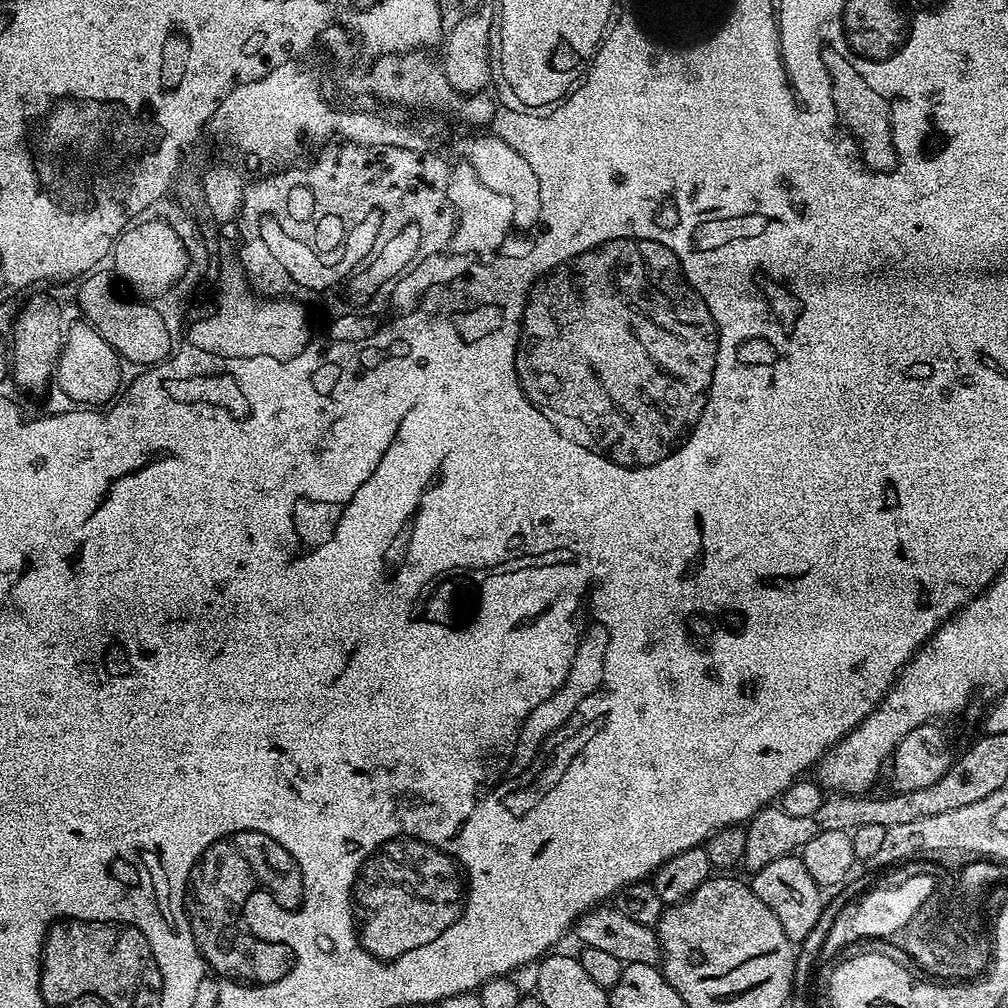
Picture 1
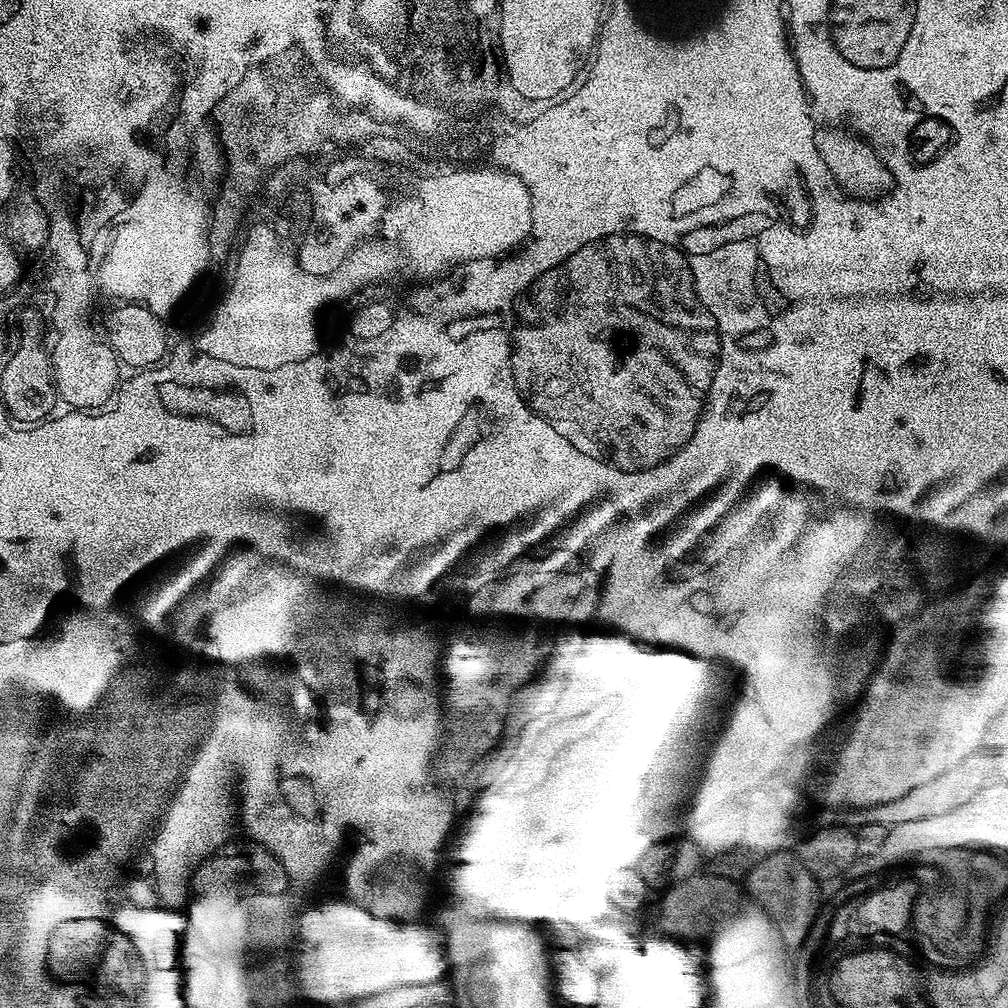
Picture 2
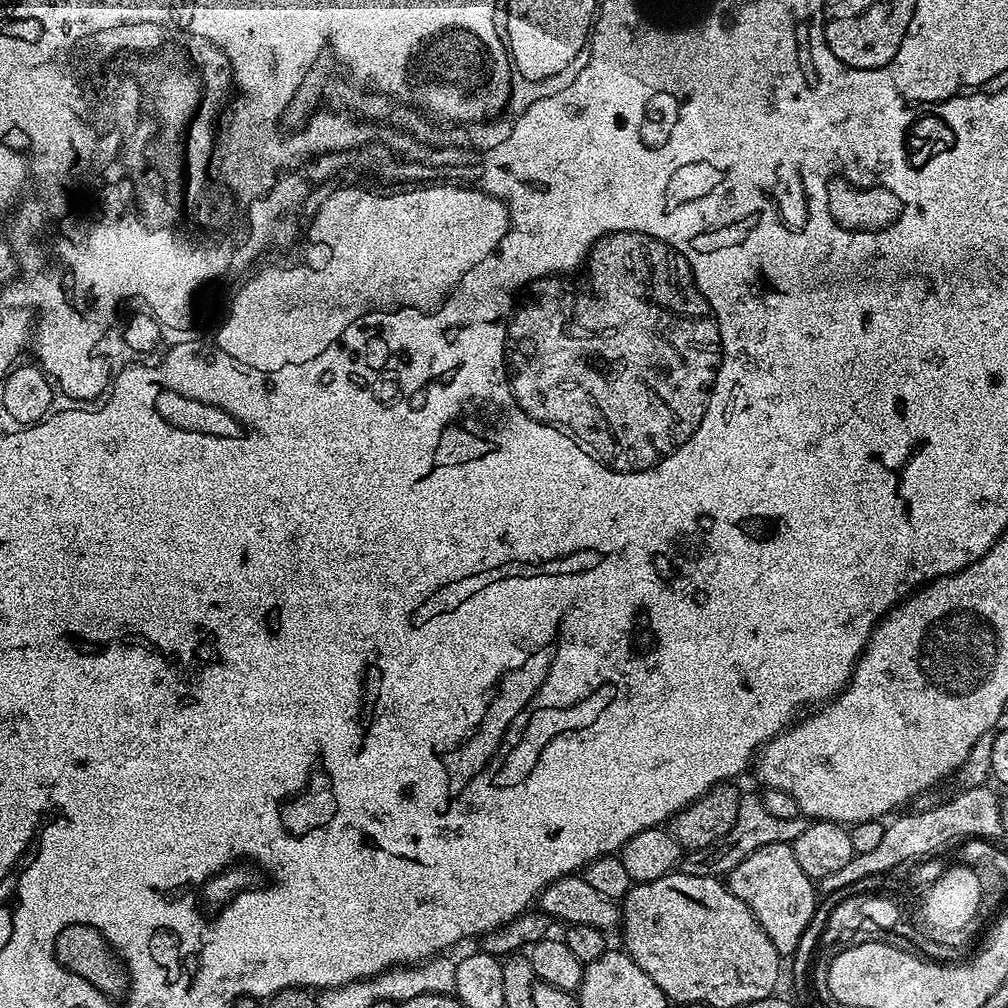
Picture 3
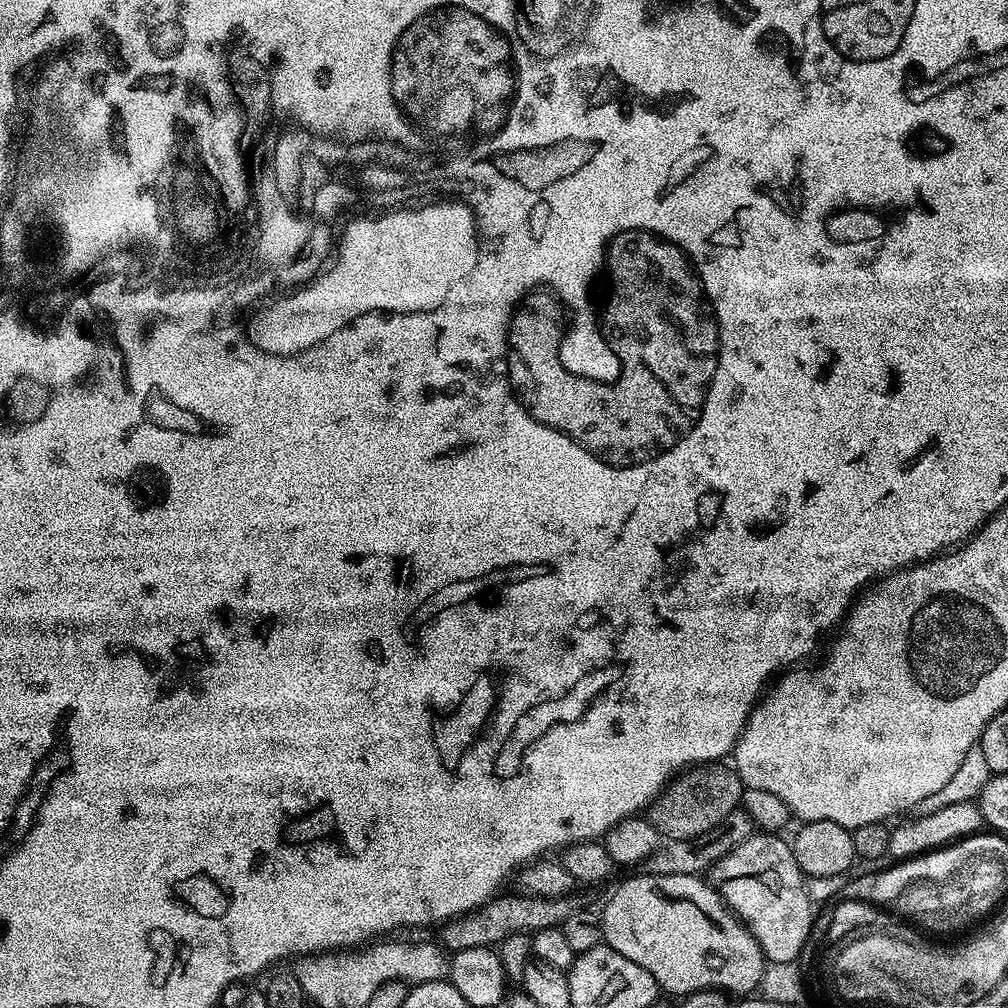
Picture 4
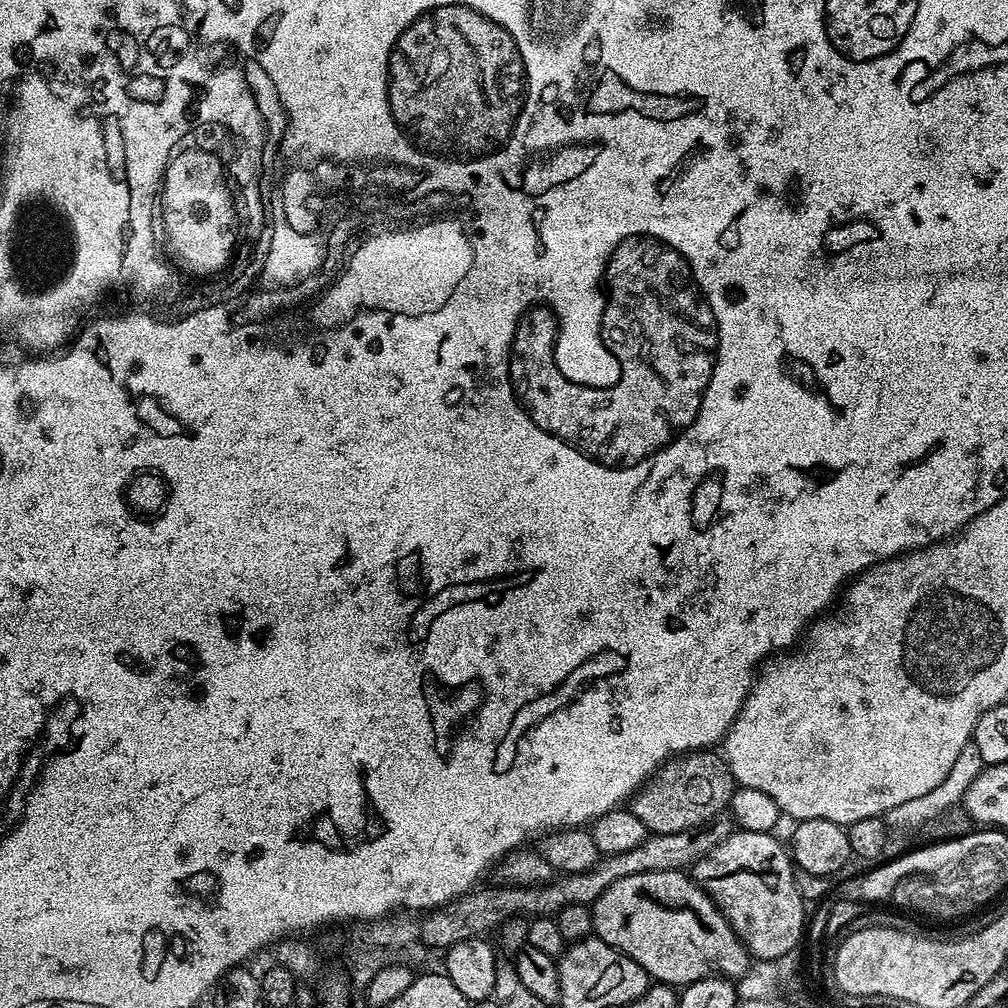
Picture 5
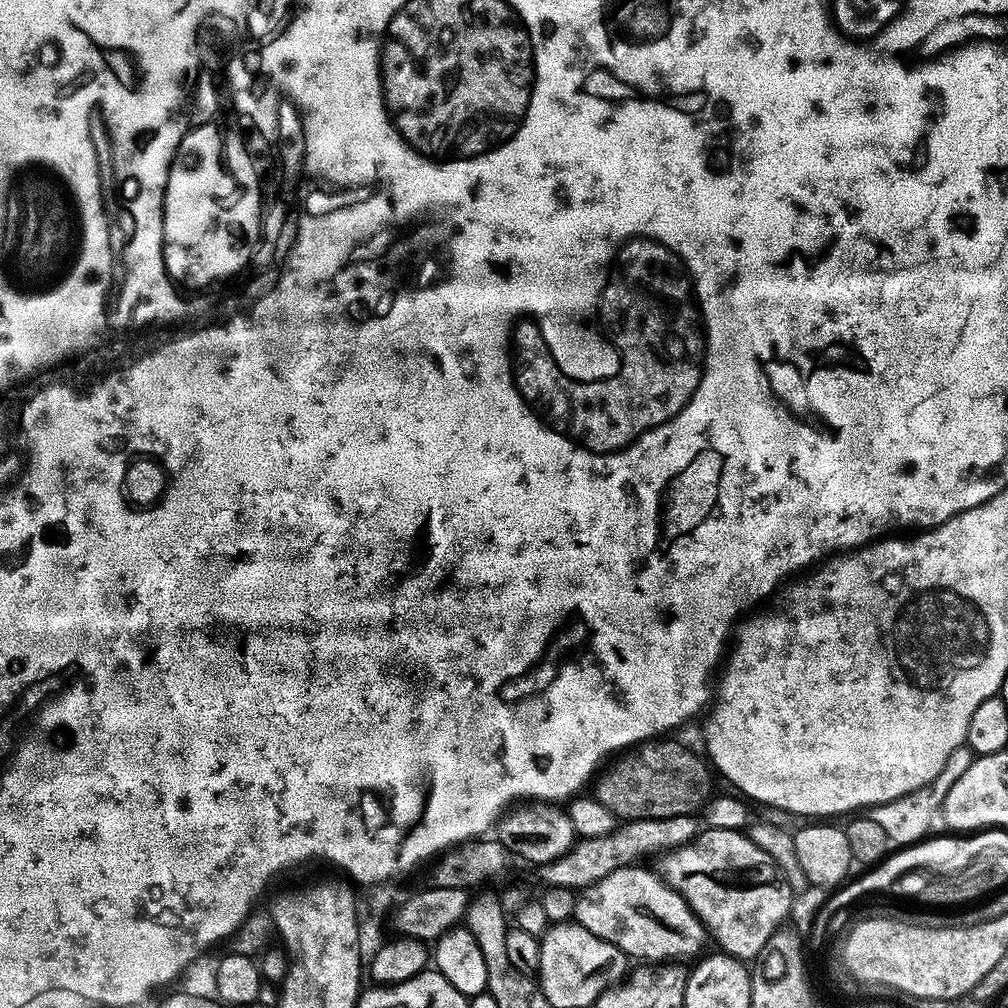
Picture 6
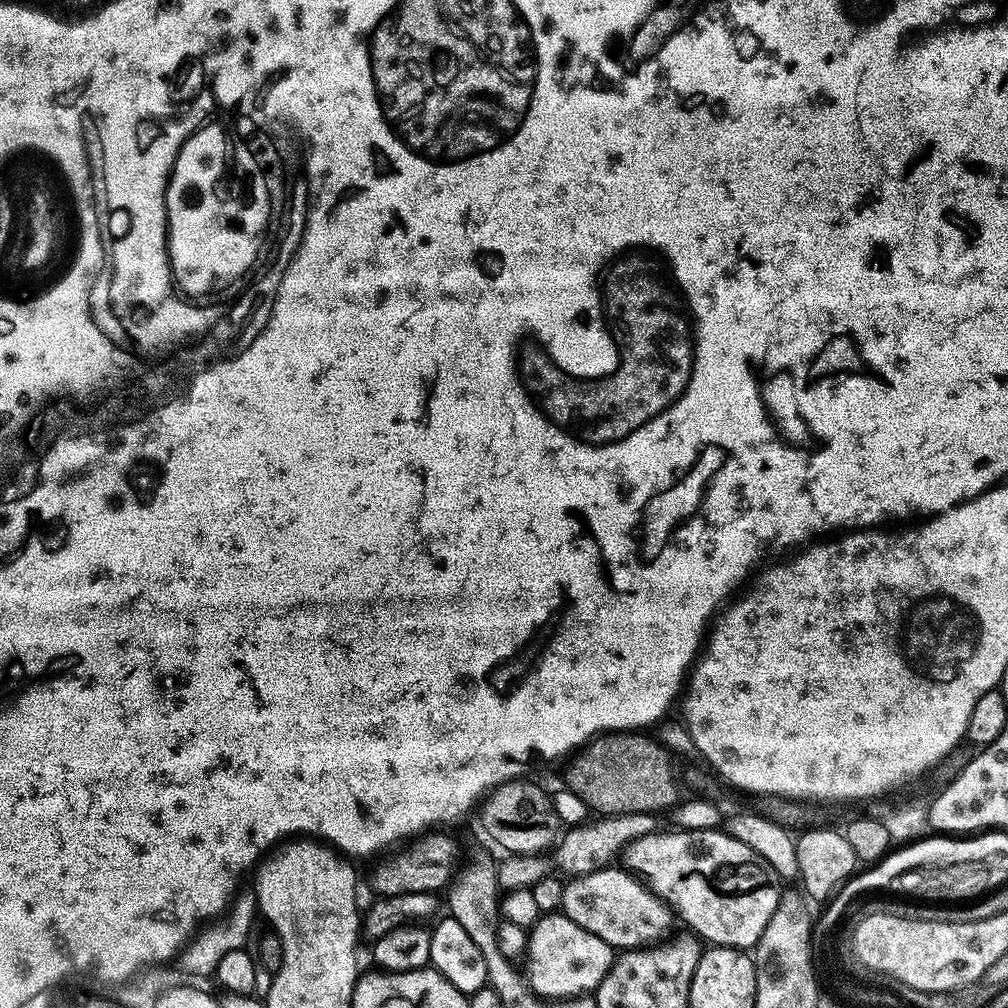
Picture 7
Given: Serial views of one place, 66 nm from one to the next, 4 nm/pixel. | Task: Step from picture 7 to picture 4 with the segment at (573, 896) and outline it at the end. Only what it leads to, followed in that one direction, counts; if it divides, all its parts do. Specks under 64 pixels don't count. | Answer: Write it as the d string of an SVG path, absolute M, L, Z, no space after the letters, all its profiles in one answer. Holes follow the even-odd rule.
M686 874L643 875L622 881L613 890L612 897L605 902L604 912L599 913L603 943L618 950L618 954L630 958L630 962L638 962L642 970L656 979L656 985L661 990L665 993L673 992L676 998L690 996L693 992L713 990L725 994L755 993L760 987L766 967L764 951L711 883L700 876Z

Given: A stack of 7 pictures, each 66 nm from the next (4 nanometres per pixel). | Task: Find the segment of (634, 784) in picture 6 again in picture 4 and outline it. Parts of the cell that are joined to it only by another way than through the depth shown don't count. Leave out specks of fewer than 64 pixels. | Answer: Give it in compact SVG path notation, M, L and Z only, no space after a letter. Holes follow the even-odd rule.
M700 766L681 775L652 802L646 812L647 819L665 841L697 840L741 807L746 787L744 781L731 767L720 767L724 766Z

